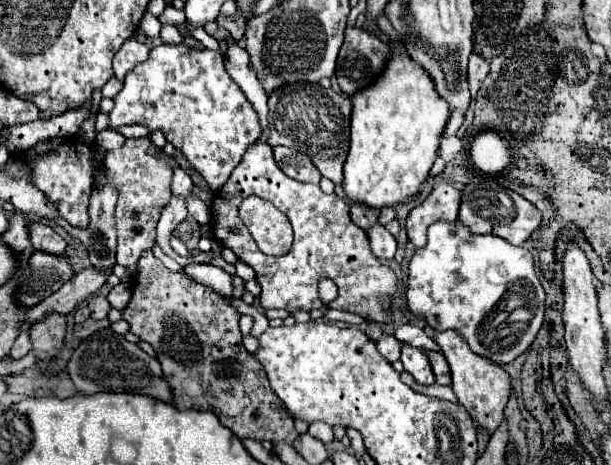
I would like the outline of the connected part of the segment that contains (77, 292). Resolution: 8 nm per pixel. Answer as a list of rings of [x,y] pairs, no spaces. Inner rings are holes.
[[[94,266],[82,268],[80,272],[76,272],[72,276],[70,282],[66,282],[66,286],[62,286],[58,292],[50,294],[38,306],[32,306],[28,310],[26,326],[40,320],[42,316],[46,316],[50,312],[60,312],[60,314],[72,312],[76,304],[80,304],[82,300],[86,300],[88,296],[98,292],[110,274],[112,274],[112,270],[96,270]]]

